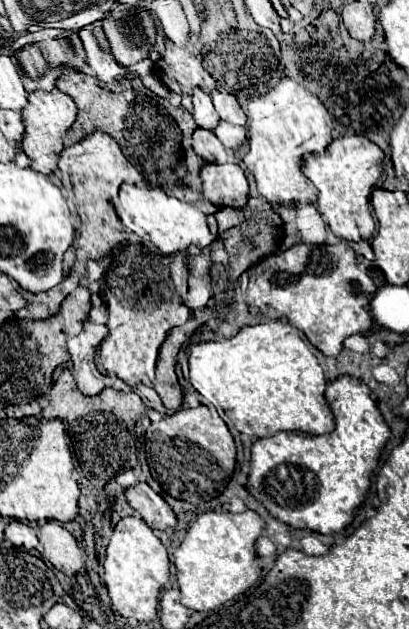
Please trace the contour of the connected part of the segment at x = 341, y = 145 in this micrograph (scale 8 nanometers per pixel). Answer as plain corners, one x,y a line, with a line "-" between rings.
362,135
334,139
322,155
306,155
302,173
318,187
318,211
332,233
344,241
366,241
374,235
376,223
370,215
370,193
380,179
384,153

